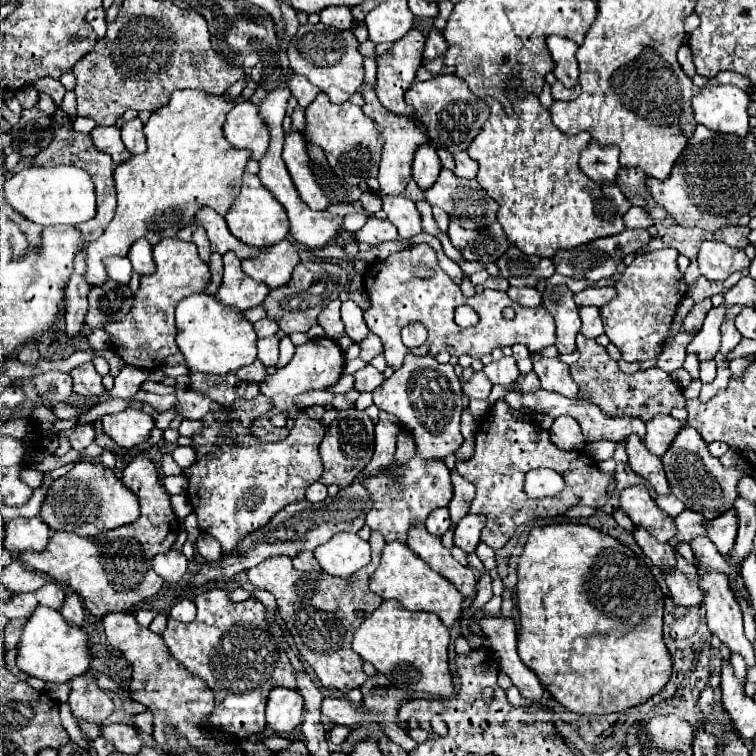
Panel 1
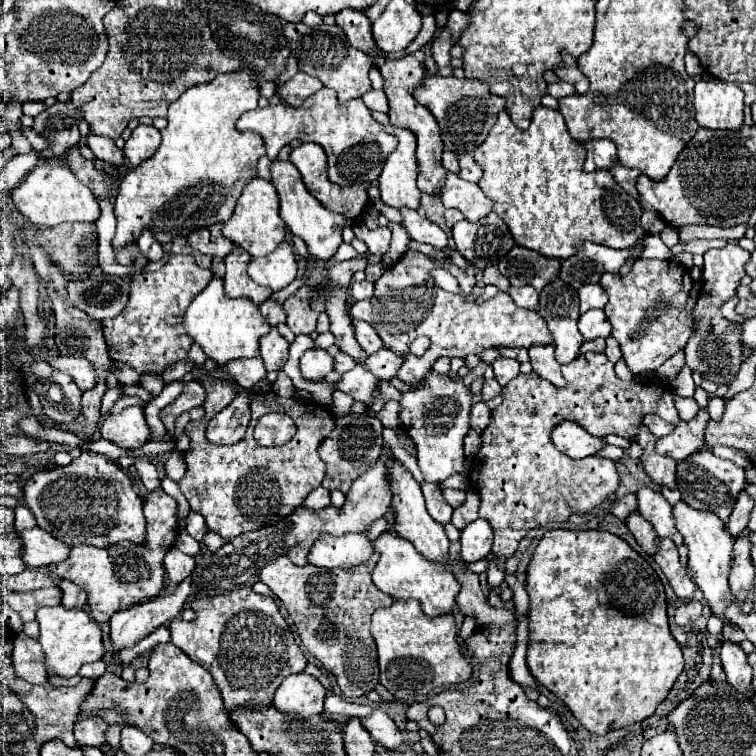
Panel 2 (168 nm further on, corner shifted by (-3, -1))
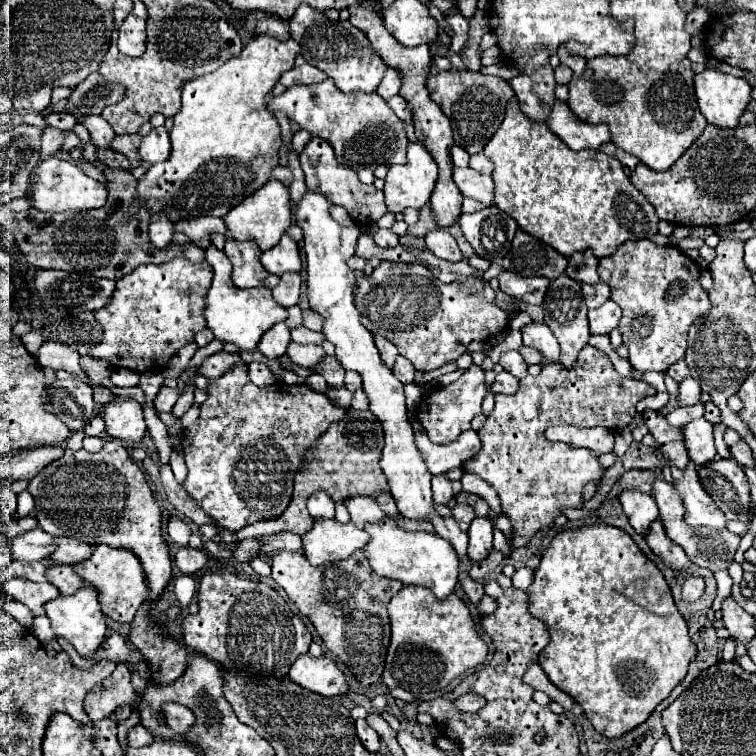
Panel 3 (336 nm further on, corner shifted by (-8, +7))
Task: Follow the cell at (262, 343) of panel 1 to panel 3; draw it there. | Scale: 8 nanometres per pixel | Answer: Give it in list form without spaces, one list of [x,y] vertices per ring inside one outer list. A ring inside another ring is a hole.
[[[284,322],[274,324],[258,342],[258,350],[268,358],[280,358],[286,354],[286,348],[290,344],[290,328]]]

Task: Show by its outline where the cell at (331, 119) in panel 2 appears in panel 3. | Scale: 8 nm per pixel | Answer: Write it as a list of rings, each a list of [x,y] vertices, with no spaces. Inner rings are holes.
[[[326,78],[320,84],[288,88],[282,96],[274,96],[272,102],[266,104],[266,110],[272,114],[282,112],[312,136],[324,138],[334,148],[336,160],[346,168],[358,170],[360,166],[392,166],[406,162],[408,138],[404,122],[376,92],[344,94],[330,78]]]

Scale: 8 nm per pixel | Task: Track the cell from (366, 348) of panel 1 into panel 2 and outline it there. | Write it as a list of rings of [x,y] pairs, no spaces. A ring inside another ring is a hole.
[[[381,348],[379,352],[375,352],[367,358],[365,368],[369,372],[373,372],[377,376],[377,380],[393,380],[397,376],[397,370],[401,364],[403,364],[403,356],[391,352],[387,348]]]

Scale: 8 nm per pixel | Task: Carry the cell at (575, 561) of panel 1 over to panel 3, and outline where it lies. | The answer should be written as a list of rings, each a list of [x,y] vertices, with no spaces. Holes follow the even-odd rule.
[[[594,524],[594,526],[584,526],[578,530],[562,530],[558,532],[550,546],[544,550],[540,566],[534,572],[534,582],[530,584],[530,588],[526,590],[528,598],[530,598],[530,612],[532,616],[540,618],[548,630],[550,630],[550,642],[544,648],[544,652],[540,652],[538,656],[538,664],[542,666],[542,670],[546,672],[546,676],[550,678],[550,682],[560,688],[562,692],[570,694],[582,708],[586,718],[592,722],[592,726],[596,728],[596,732],[608,736],[608,738],[618,738],[624,732],[636,728],[638,724],[642,724],[650,712],[664,700],[668,698],[668,694],[680,684],[680,680],[686,676],[688,664],[694,660],[696,656],[696,646],[692,644],[690,636],[688,636],[688,628],[686,622],[682,618],[682,614],[678,612],[674,600],[672,600],[672,592],[662,576],[662,572],[658,570],[658,566],[648,560],[644,556],[644,552],[636,546],[636,542],[630,538],[630,534],[626,534],[624,530],[616,528],[616,526],[608,526],[608,524]]]

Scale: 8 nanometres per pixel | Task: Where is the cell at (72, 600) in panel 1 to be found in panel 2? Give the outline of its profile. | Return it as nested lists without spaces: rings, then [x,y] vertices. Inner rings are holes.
[[[59,580],[59,590],[63,594],[63,600],[61,604],[65,608],[83,608],[87,604],[87,596],[85,596],[85,590],[81,590],[77,584],[69,582],[69,580]]]

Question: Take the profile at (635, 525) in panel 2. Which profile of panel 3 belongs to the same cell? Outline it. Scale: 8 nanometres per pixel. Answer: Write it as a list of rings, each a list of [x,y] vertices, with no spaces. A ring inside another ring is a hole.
[[[624,490],[620,494],[620,504],[622,504],[632,528],[640,536],[646,536],[650,524],[658,518],[658,508],[656,508],[654,498],[650,494],[642,494],[640,490]]]

